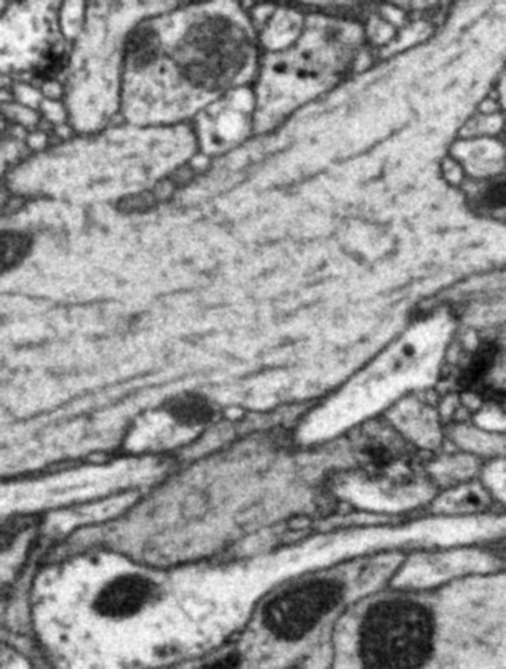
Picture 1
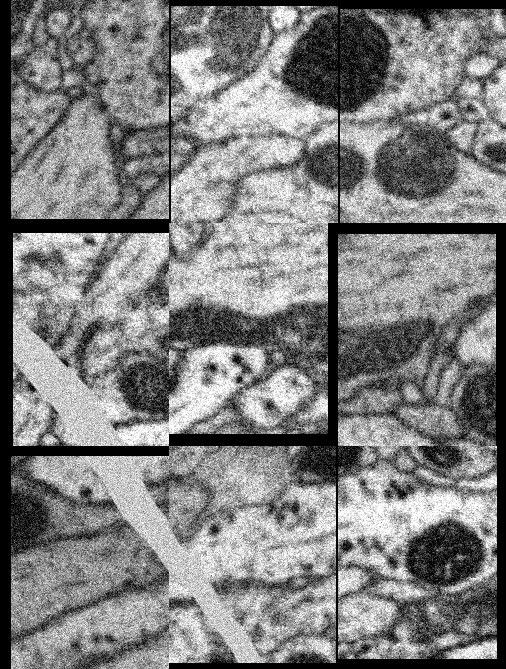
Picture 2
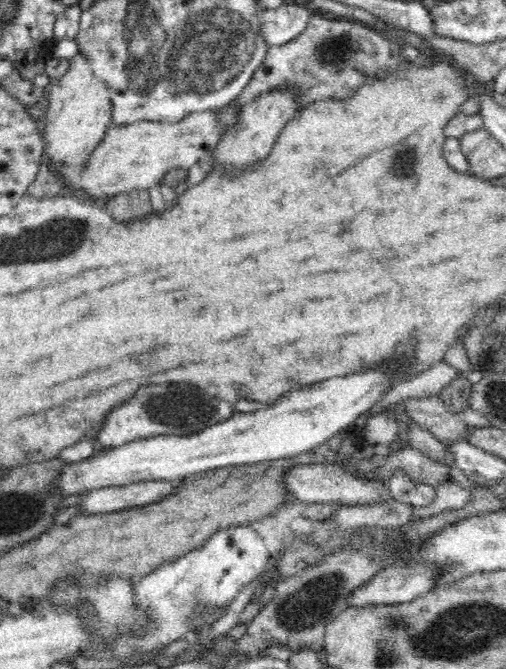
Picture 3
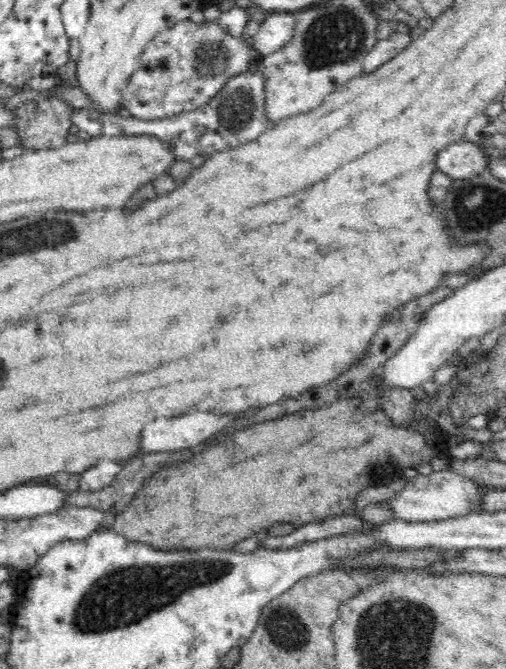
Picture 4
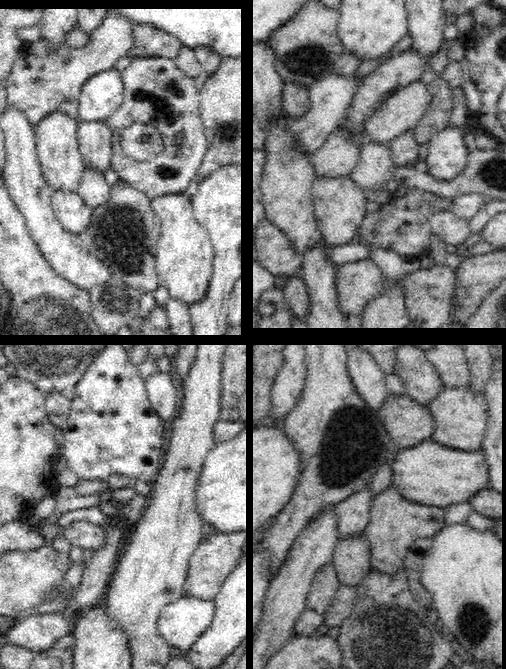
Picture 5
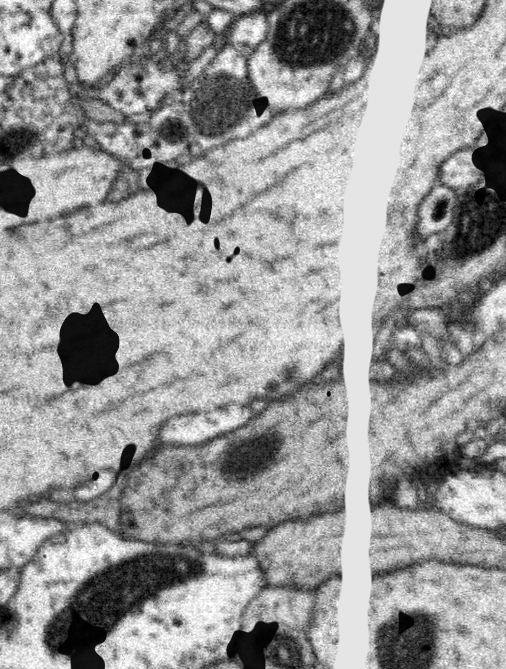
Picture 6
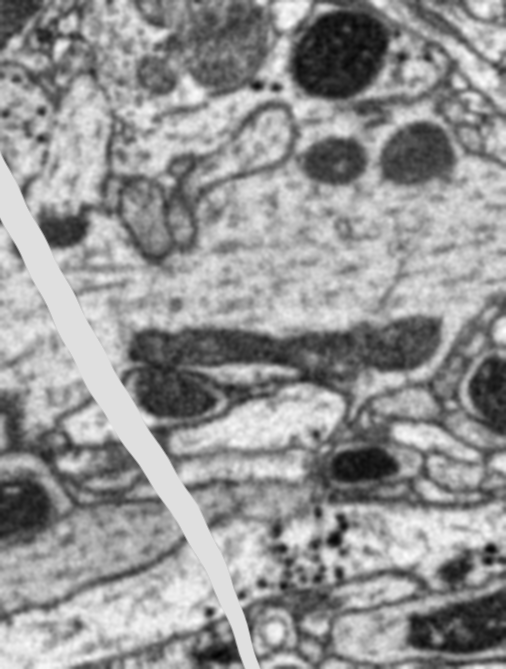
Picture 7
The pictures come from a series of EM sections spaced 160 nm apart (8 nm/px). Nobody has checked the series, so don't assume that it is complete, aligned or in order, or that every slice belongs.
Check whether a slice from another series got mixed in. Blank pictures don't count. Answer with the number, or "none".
5

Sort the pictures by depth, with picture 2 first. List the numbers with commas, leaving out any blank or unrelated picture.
2, 7, 3, 1, 4, 6

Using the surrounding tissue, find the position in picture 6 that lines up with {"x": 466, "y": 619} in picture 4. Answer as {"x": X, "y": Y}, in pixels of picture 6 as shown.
{"x": 483, "y": 620}

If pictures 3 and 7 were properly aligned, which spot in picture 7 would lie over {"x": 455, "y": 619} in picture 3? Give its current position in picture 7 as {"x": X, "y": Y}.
{"x": 472, "y": 611}

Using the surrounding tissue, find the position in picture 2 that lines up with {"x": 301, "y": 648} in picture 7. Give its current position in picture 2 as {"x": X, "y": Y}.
{"x": 307, "y": 634}

